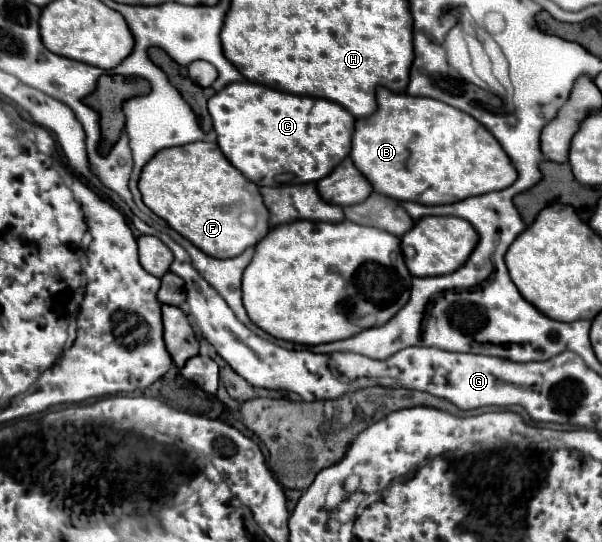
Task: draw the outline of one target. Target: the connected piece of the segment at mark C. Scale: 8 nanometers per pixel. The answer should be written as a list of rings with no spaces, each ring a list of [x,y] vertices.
[[[252,81],[226,85],[208,101],[208,111],[226,159],[258,185],[278,185],[280,173],[292,173],[300,183],[320,181],[348,157],[356,121],[334,101],[300,97]]]

